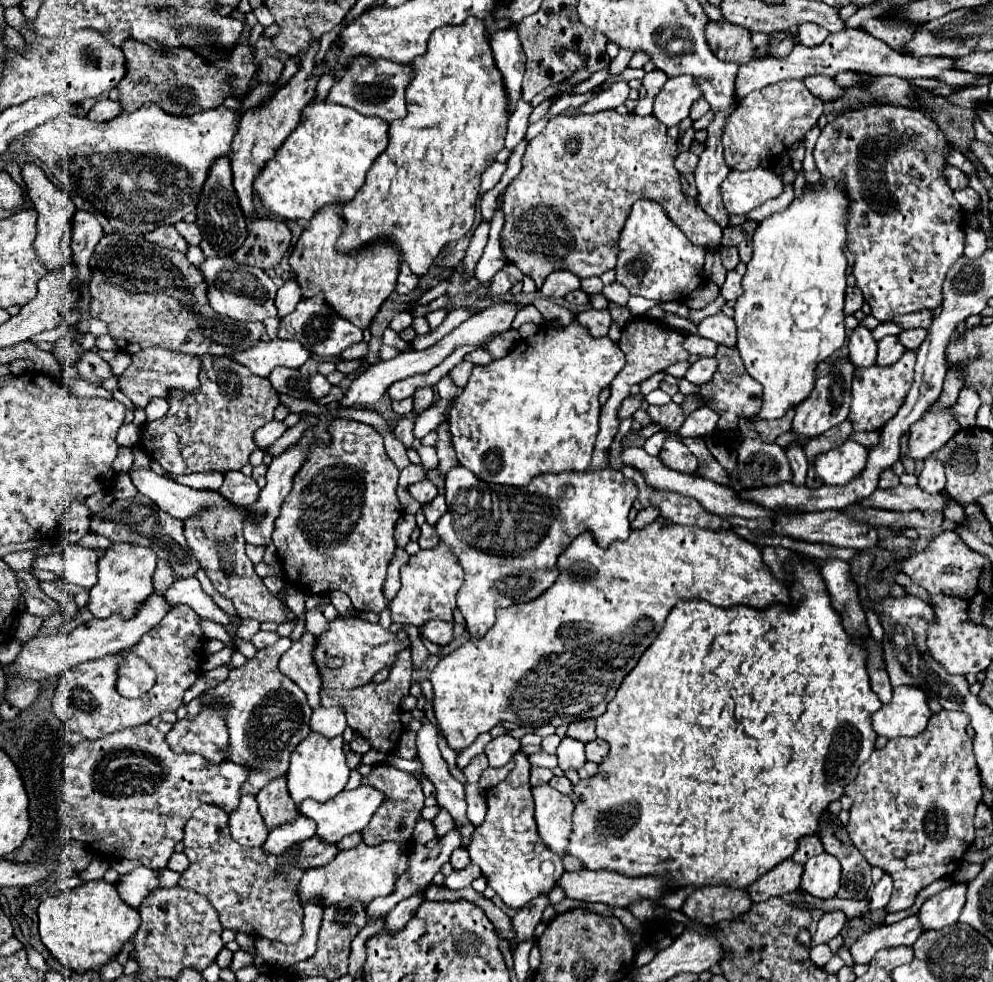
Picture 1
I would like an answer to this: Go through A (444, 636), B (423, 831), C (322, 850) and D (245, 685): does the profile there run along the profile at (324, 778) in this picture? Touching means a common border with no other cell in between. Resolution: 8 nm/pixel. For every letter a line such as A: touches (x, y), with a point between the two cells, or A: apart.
A: apart
B: apart
C: apart
D: touches (292, 751)

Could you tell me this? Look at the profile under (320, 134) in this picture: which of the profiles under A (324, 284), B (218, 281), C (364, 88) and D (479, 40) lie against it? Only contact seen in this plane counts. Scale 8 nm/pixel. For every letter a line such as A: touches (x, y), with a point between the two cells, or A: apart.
A: touches (323, 208)
B: apart
C: touches (357, 111)
D: touches (370, 167)

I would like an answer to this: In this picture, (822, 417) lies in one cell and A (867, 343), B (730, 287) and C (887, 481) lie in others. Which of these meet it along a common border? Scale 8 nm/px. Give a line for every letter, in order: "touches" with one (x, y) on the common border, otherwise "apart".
A: touches (851, 361)
B: apart
C: apart

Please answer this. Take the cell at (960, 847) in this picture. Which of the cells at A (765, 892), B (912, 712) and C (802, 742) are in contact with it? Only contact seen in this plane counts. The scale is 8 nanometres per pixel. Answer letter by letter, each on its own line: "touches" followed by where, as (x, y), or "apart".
A: apart
B: touches (915, 735)
C: touches (858, 770)

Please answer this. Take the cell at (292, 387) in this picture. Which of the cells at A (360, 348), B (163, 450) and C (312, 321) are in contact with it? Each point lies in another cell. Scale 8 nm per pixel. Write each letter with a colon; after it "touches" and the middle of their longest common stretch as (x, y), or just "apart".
A: apart
B: touches (272, 385)
C: apart

